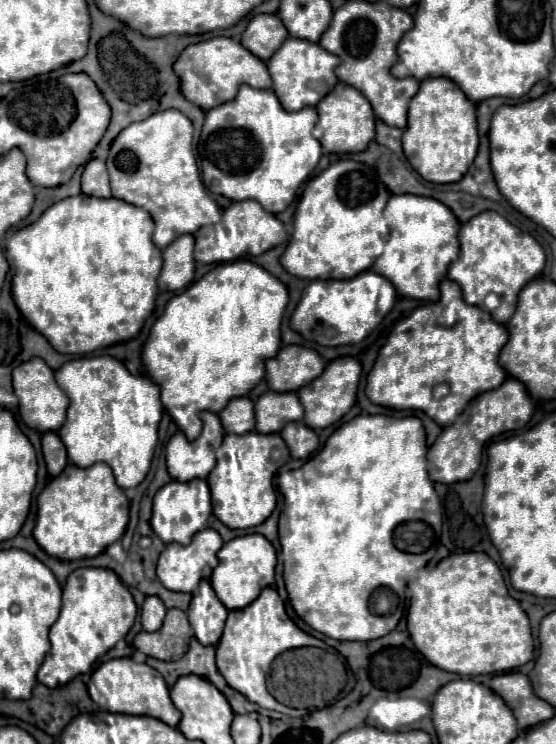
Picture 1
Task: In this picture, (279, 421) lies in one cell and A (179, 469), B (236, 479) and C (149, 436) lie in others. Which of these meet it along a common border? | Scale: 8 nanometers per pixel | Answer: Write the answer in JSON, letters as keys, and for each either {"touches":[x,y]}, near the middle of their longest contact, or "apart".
{"A":"apart","B":{"touches":[265,433]},"C":"apart"}

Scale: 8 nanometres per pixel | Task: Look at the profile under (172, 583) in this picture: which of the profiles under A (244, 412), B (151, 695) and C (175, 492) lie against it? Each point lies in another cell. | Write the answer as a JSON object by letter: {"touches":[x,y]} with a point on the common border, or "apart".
{"A":"apart","B":"apart","C":{"touches":[189,541]}}

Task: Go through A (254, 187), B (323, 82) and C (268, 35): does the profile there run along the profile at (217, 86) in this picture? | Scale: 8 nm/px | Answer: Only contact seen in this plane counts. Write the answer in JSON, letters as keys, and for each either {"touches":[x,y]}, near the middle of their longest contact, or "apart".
{"A":{"touches":[237,93]},"B":{"touches":[269,74]},"C":{"touches":[250,51]}}

